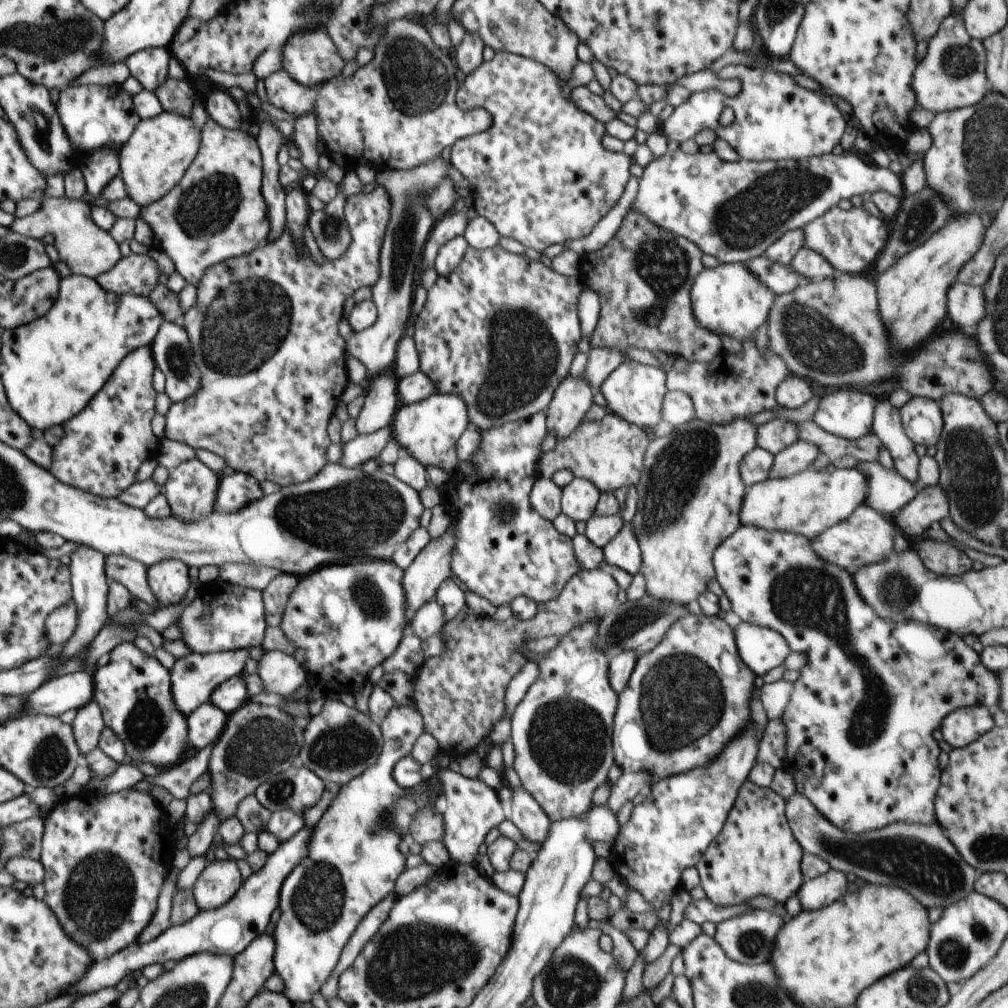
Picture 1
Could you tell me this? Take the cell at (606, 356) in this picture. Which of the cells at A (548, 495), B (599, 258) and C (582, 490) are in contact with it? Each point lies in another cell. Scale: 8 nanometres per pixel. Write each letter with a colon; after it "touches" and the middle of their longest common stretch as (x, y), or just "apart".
A: apart
B: touches (608, 348)
C: apart

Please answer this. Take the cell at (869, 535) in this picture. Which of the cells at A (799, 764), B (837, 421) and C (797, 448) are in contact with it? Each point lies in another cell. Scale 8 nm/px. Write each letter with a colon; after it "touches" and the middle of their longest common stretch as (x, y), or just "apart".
A: touches (828, 561)
B: apart
C: apart

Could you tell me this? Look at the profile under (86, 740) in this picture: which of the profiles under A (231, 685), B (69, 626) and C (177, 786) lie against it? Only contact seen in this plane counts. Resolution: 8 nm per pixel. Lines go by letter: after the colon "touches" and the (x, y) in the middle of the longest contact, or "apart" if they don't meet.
A: apart
B: apart
C: apart

